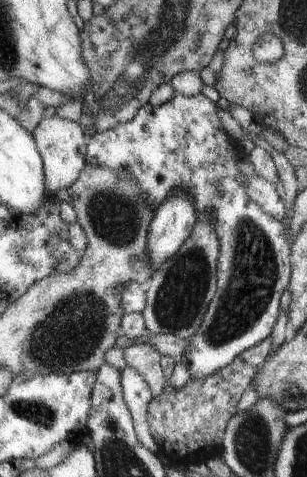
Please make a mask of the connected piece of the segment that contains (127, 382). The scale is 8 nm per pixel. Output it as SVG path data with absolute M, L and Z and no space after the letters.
M128 367L120 375L122 375L122 401L132 417L136 439L152 453L160 453L158 443L154 441L150 423L148 423L148 403L152 401L148 385L144 383L144 379L138 373L134 373Z

